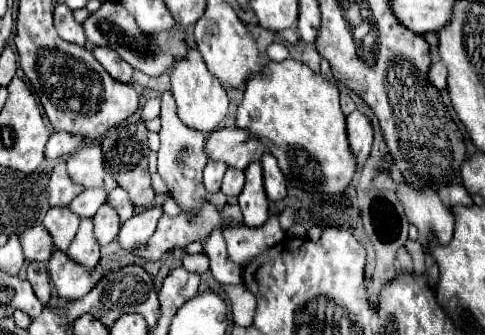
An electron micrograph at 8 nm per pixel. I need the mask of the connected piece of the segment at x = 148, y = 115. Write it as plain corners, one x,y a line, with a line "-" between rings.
150,98
142,108
142,118
144,120
154,120
158,116
160,116
160,100
158,98

